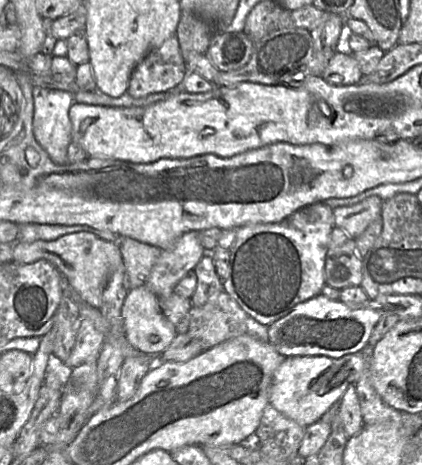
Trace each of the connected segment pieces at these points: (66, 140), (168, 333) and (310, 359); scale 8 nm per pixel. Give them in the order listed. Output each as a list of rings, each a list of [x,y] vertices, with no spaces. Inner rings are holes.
[[[34,86],[33,135],[56,164],[67,164],[72,137],[69,109],[74,103],[71,91]]]
[[[146,285],[128,291],[121,313],[126,342],[143,355],[160,355],[178,335],[162,313],[158,297]]]
[[[362,353],[347,354],[339,358],[328,356],[285,357],[274,373],[269,390],[269,402],[276,410],[307,428],[333,406],[338,405],[345,390],[361,376],[366,368]]]

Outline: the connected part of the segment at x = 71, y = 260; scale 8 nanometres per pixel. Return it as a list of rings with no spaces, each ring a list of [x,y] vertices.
[[[76,232],[52,241],[16,242],[13,263],[47,260],[62,274],[66,284],[87,304],[99,308],[102,293],[114,269],[122,262],[119,244],[101,239],[91,232]]]

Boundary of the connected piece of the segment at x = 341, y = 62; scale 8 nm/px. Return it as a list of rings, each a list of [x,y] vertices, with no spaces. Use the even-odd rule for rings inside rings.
[[[336,52],[321,76],[335,86],[357,85],[363,78],[360,66],[350,52]]]

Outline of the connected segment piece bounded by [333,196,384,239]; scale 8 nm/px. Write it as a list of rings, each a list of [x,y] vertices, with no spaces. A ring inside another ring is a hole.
[[[372,196],[355,205],[335,208],[335,227],[341,228],[355,239],[381,216],[383,203],[378,196]]]

